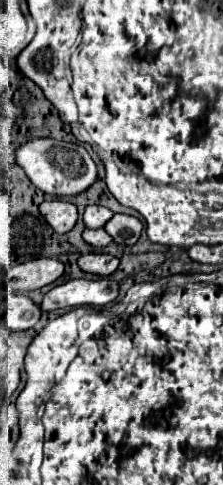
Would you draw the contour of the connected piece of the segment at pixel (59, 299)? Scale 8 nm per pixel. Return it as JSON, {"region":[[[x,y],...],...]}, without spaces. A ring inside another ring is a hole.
{"region":[[[72,279],[52,287],[44,299],[42,309],[54,311],[64,307],[104,307],[118,297],[118,283],[112,279]]]}

